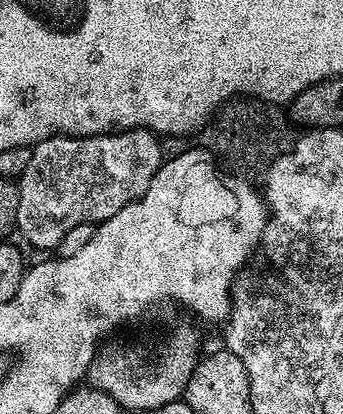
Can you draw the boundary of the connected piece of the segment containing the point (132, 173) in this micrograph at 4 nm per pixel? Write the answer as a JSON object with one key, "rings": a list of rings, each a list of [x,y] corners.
{"rings":[[[121,129],[92,137],[64,137],[56,135],[39,141],[31,149],[29,164],[17,178],[17,229],[35,249],[58,250],[61,239],[82,225],[98,226],[108,221],[121,207],[139,200],[153,183],[153,175],[165,164],[164,142],[150,129]]]}

